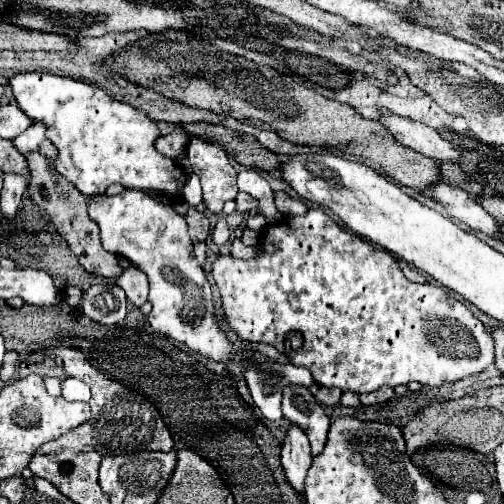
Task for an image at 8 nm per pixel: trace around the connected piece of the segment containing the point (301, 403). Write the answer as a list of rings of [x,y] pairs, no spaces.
[[[289,384],[283,390],[283,416],[303,428],[311,442],[313,456],[317,456],[327,440],[329,418],[323,412],[321,404],[309,392],[309,388],[299,384]]]

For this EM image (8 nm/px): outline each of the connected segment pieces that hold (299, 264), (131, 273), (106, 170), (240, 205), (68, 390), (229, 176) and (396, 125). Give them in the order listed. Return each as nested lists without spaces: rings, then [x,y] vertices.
[[[311,208],[305,216],[285,216],[261,232],[259,246],[263,254],[251,260],[217,256],[213,276],[221,292],[225,318],[229,326],[247,342],[263,342],[285,352],[285,338],[297,330],[303,336],[299,350],[287,356],[295,366],[311,370],[317,384],[365,394],[381,386],[399,386],[419,382],[423,386],[441,386],[481,374],[495,362],[491,332],[471,314],[471,310],[453,298],[441,286],[409,282],[397,266],[397,260],[375,248],[371,242],[343,230],[321,208]]]
[[[131,266],[127,272],[123,272],[119,278],[117,278],[117,286],[121,286],[127,294],[127,300],[133,304],[133,306],[141,306],[143,302],[147,302],[147,292],[149,292],[149,282],[147,282],[147,276],[137,270],[135,266]]]
[[[45,72],[17,74],[9,80],[9,84],[13,88],[17,106],[31,120],[39,120],[45,124],[45,136],[57,148],[57,156],[53,160],[55,170],[63,174],[69,182],[73,182],[83,196],[97,196],[103,194],[111,184],[121,184],[127,190],[159,192],[161,196],[169,198],[171,204],[183,202],[183,186],[187,182],[187,174],[181,166],[175,166],[171,158],[155,150],[155,140],[161,136],[161,132],[157,128],[157,122],[153,122],[153,118],[149,118],[141,108],[111,98],[103,88],[65,76],[45,74]]]
[[[239,192],[239,196],[237,196],[235,202],[237,202],[237,210],[239,210],[239,212],[255,212],[255,210],[257,210],[257,200],[251,198],[249,194]]]
[[[77,378],[63,380],[61,390],[63,390],[63,398],[67,398],[67,400],[85,400],[87,402],[91,398],[89,386]]]
[[[193,138],[187,148],[187,158],[191,162],[193,172],[201,180],[203,202],[215,214],[223,210],[223,204],[235,200],[237,196],[237,172],[231,166],[223,148],[209,144],[205,140]]]
[[[379,110],[379,122],[395,136],[399,144],[413,148],[427,158],[443,162],[459,162],[461,158],[461,154],[447,140],[443,140],[433,128],[425,124],[397,116],[389,110]]]

